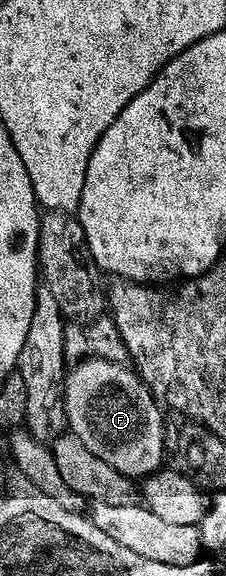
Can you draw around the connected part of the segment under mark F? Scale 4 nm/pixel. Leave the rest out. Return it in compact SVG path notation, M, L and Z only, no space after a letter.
M91 357L77 363L80 364L77 367L75 364L68 372L66 391L68 426L71 434L77 435L82 445L86 445L90 453L94 453L94 457L102 457L106 465L118 469L118 473L122 473L127 479L143 481L149 475L156 474L165 466L168 446L164 436L166 415L152 390L131 366L123 363L111 363L105 359Z

